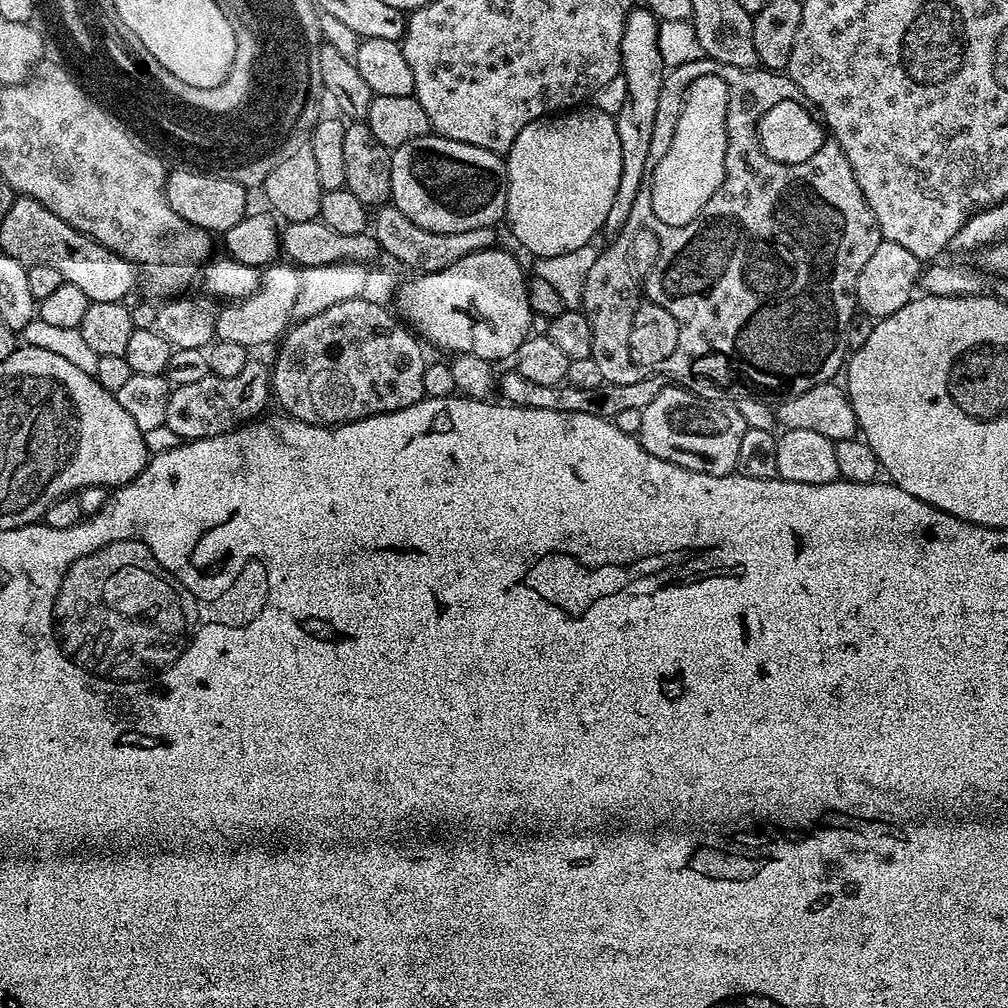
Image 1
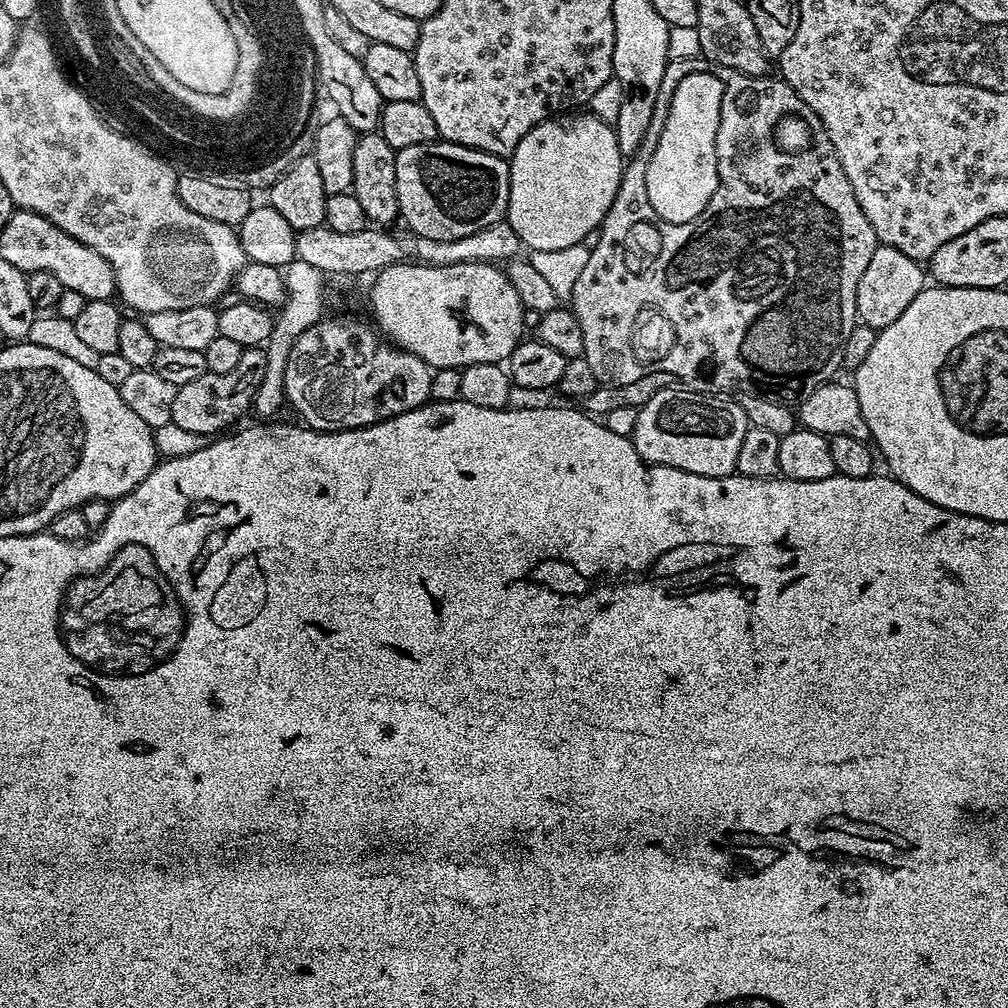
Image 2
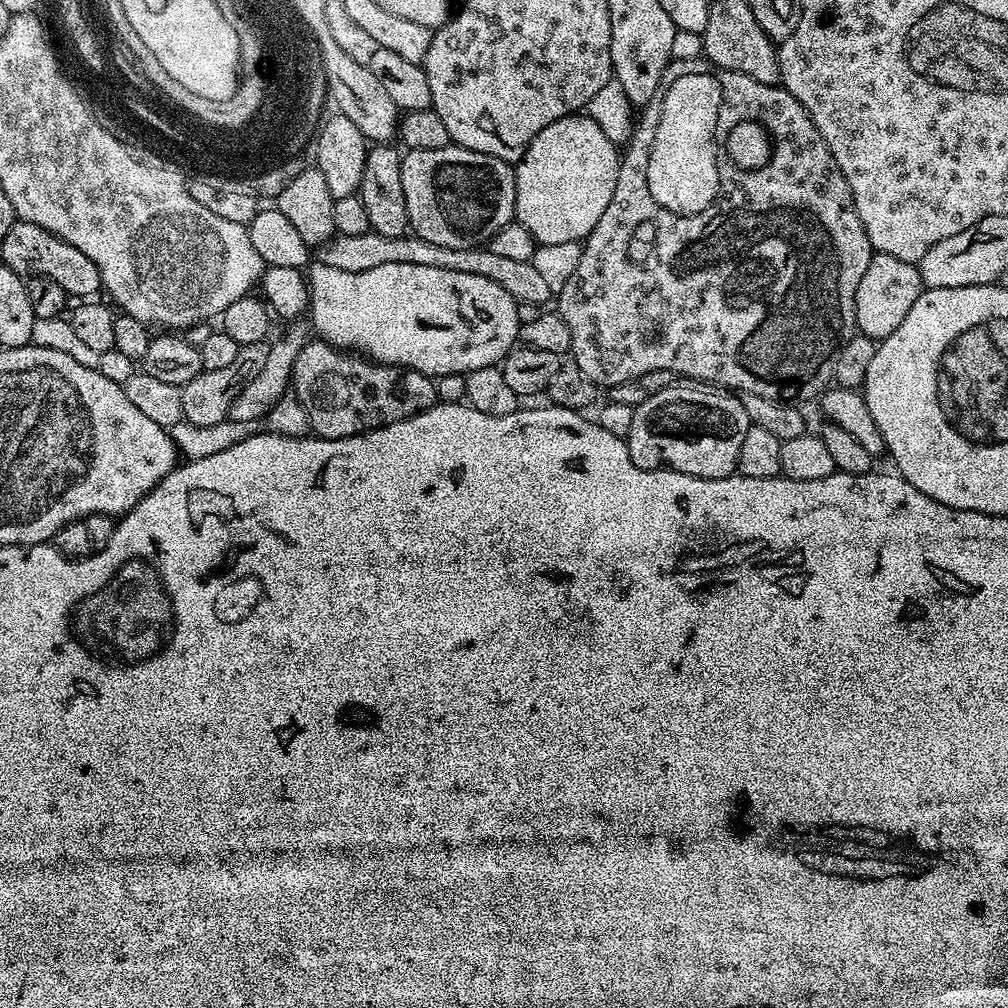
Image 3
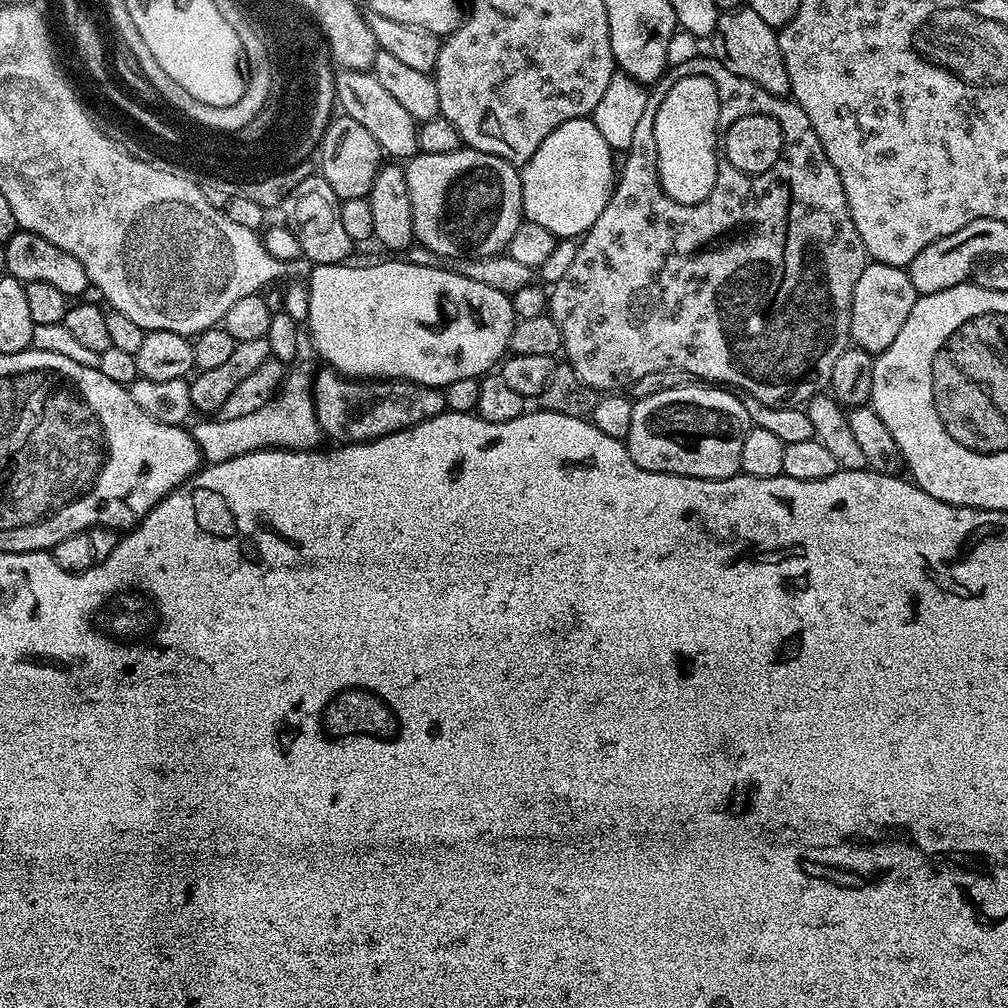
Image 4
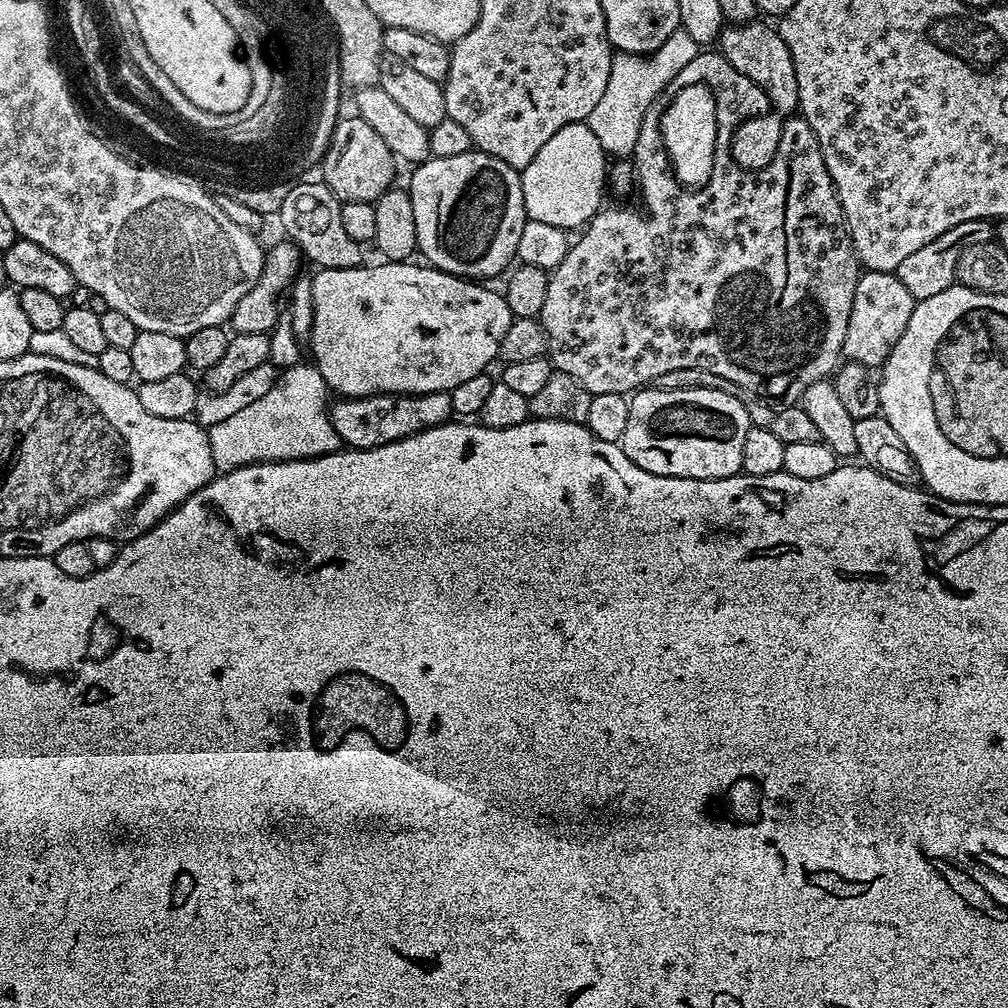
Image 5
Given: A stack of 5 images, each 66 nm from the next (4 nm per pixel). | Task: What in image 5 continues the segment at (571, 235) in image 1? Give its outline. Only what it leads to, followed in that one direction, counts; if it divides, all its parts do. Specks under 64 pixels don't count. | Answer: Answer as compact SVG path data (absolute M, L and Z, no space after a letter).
M587 123L562 126L562 130L558 130L558 134L554 134L554 138L550 138L546 146L538 150L538 154L534 154L534 162L530 162L530 166L526 166L520 172L524 209L528 211L528 219L550 223L551 226L565 230L583 229L602 207L600 199L604 196L604 184L606 188L604 159L606 159L604 147L598 142L598 138L594 138L594 130L590 130Z

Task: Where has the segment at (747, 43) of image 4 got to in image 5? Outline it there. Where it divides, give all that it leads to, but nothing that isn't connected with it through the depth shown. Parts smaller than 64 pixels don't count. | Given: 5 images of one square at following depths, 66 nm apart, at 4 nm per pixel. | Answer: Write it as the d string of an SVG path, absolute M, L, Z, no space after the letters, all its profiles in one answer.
M757 18L750 24L734 24L720 31L718 51L727 58L730 66L738 70L738 74L746 74L754 86L766 94L769 105L777 113L792 114L799 109L798 76L794 74L794 60L790 58L790 50L786 50L786 42L782 42L779 31L772 28L763 19Z

